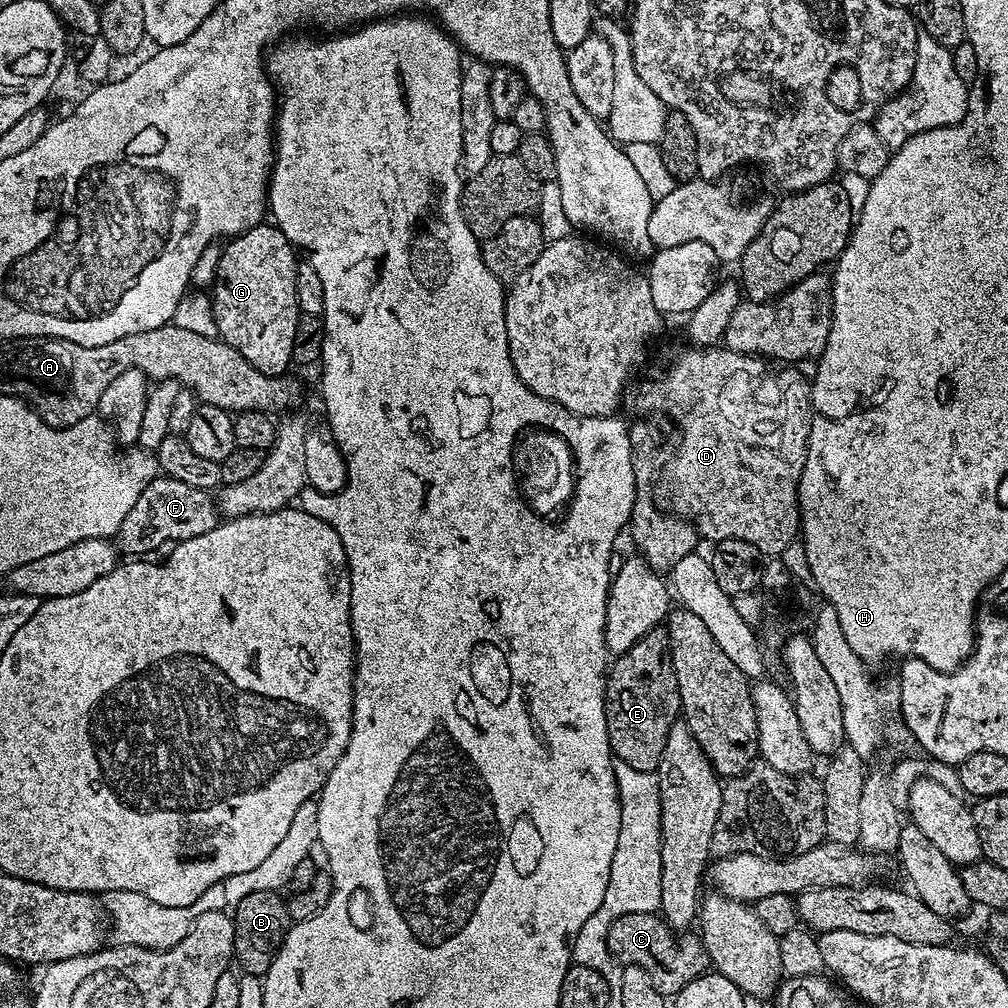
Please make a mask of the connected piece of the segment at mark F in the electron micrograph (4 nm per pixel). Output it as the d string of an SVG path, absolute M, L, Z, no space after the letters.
M160 474L138 494L138 502L130 509L130 514L122 518L122 526L114 543L125 557L140 558L148 550L157 549L162 542L174 539L177 541L198 538L198 534L206 534L206 530L214 530L221 523L222 517L218 504L212 500L203 488L186 486L186 482L178 482L174 478Z

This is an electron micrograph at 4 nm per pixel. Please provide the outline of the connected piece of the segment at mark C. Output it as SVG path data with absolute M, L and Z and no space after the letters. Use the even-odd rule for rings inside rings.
M656 912L622 914L622 918L618 918L610 926L608 945L617 961L642 966L642 970L646 970L646 974L650 976L654 990L658 990L658 994L665 998L679 996L690 981L704 975L710 968L708 955L699 935L677 935L664 921L664 917ZM676 936L680 937L676 940Z

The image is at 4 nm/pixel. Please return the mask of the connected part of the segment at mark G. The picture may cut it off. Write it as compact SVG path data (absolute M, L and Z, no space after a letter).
M272 222L255 224L250 230L233 236L220 252L220 261L216 264L216 281L210 287L216 336L229 344L250 366L257 368L267 376L283 376L292 364L294 350L294 330L301 318L300 303L296 297L297 249L282 234L282 230Z

